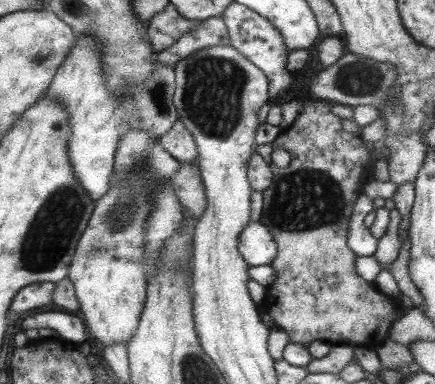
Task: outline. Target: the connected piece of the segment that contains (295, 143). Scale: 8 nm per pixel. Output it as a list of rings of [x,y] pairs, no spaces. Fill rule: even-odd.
[[[299,97],[297,100],[304,101],[304,107],[300,110],[292,124],[284,130],[283,134],[266,145],[258,145],[256,152],[270,164],[270,167],[274,172],[274,180],[272,180],[272,186],[263,192],[265,197],[265,206],[261,222],[269,227],[269,230],[273,232],[273,236],[277,239],[279,245],[279,252],[277,258],[272,265],[276,268],[278,279],[276,283],[270,285],[268,297],[265,303],[261,306],[263,312],[270,314],[274,321],[278,325],[278,329],[284,330],[289,336],[292,342],[309,346],[313,341],[322,340],[329,342],[330,344],[336,343],[348,343],[350,345],[368,346],[376,349],[381,344],[384,344],[390,339],[391,331],[393,331],[394,324],[405,317],[405,311],[399,307],[397,301],[394,298],[383,294],[378,290],[378,287],[373,282],[367,282],[362,279],[362,276],[357,270],[357,261],[359,255],[349,246],[349,231],[353,213],[358,200],[362,197],[362,194],[367,190],[365,186],[368,184],[368,178],[370,178],[373,169],[371,168],[371,150],[364,144],[362,138],[354,133],[350,133],[345,129],[343,120],[332,113],[333,102],[326,100],[312,100],[308,97]],[[276,149],[284,149],[290,153],[291,162],[286,168],[280,168],[272,163],[272,153]]]

